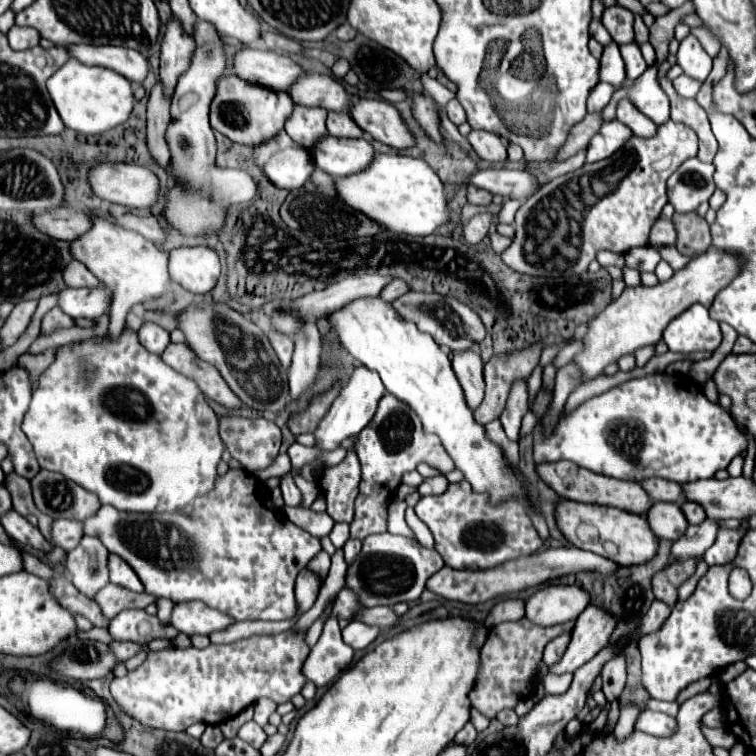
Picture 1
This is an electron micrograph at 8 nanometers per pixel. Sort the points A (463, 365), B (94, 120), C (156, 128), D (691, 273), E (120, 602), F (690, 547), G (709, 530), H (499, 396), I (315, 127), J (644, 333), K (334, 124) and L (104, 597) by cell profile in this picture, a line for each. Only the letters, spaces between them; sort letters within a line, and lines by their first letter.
A
B
C
D J
E L
F G
H
I
K

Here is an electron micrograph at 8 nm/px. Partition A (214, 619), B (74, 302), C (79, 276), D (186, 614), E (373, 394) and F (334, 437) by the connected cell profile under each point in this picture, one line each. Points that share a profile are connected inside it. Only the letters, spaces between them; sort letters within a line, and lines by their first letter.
A D
B
C
E F

